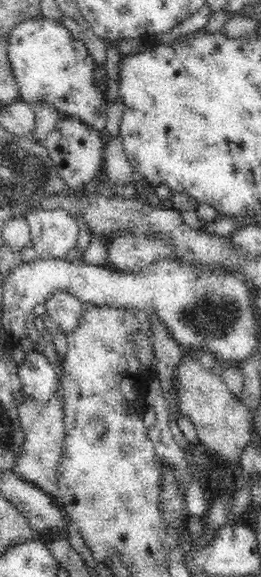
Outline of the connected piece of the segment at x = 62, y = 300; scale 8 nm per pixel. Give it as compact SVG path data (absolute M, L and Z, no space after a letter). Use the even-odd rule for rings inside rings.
M57 291L44 305L47 315L61 328L61 333L68 337L79 328L86 304L71 294Z

